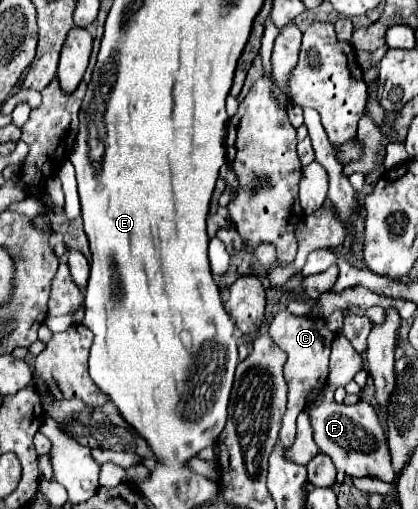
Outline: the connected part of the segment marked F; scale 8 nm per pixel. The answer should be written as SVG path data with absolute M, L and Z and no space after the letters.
M330 386L330 392L322 398L322 404L314 410L308 412L314 428L314 440L326 456L332 458L336 470L344 472L346 476L360 478L360 476L376 476L384 482L396 482L396 472L390 464L390 452L388 444L384 440L384 430L380 426L378 414L370 404L336 404L332 400L334 388Z

